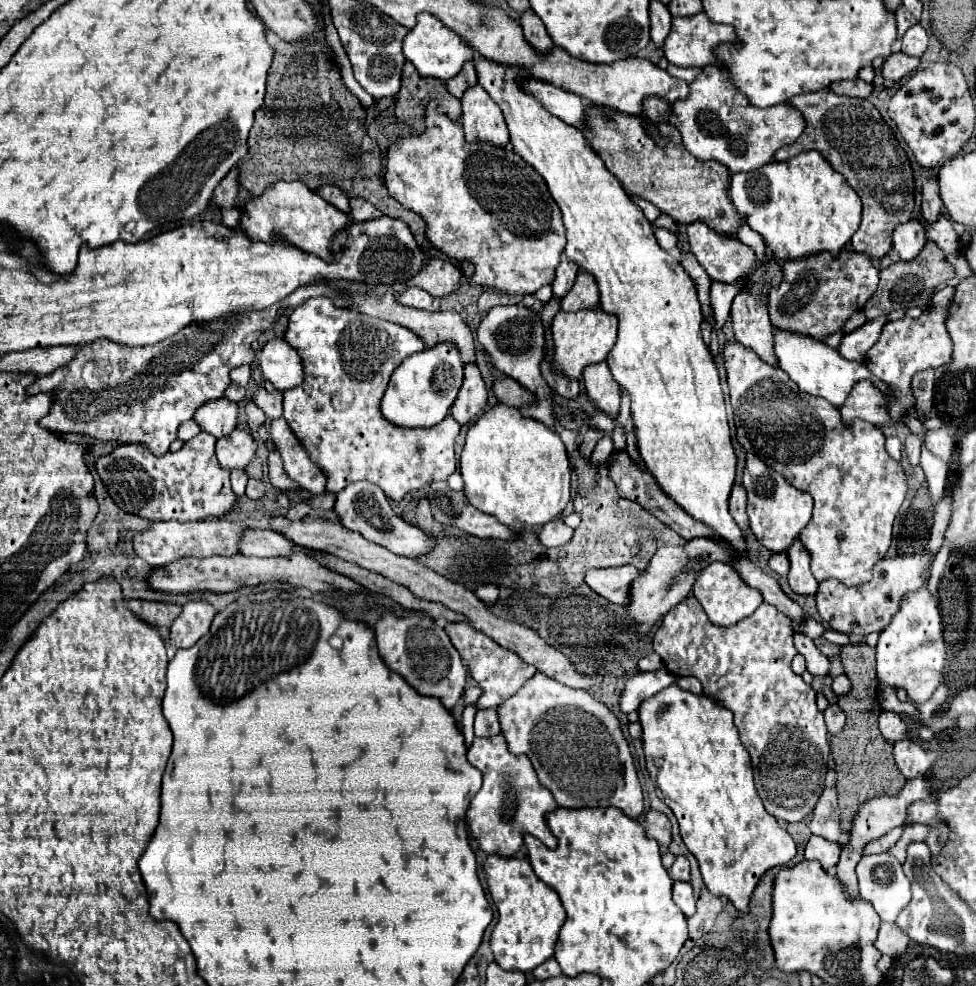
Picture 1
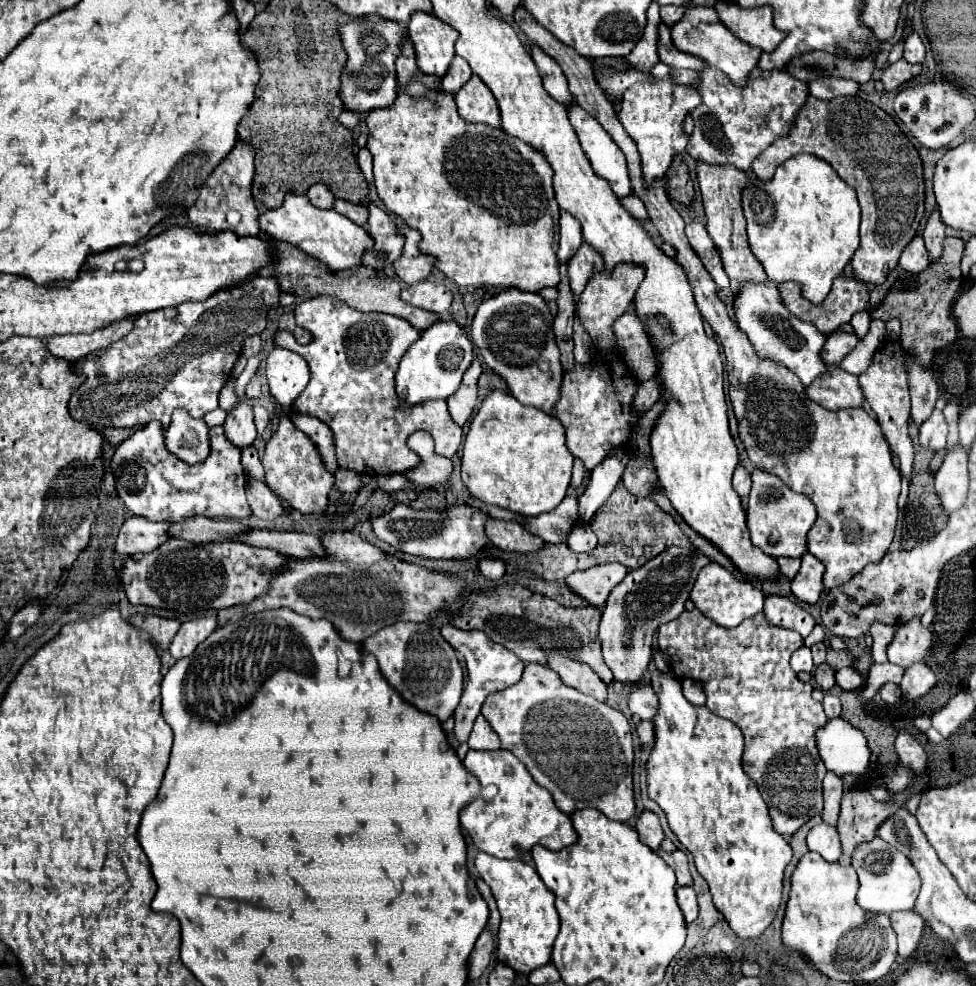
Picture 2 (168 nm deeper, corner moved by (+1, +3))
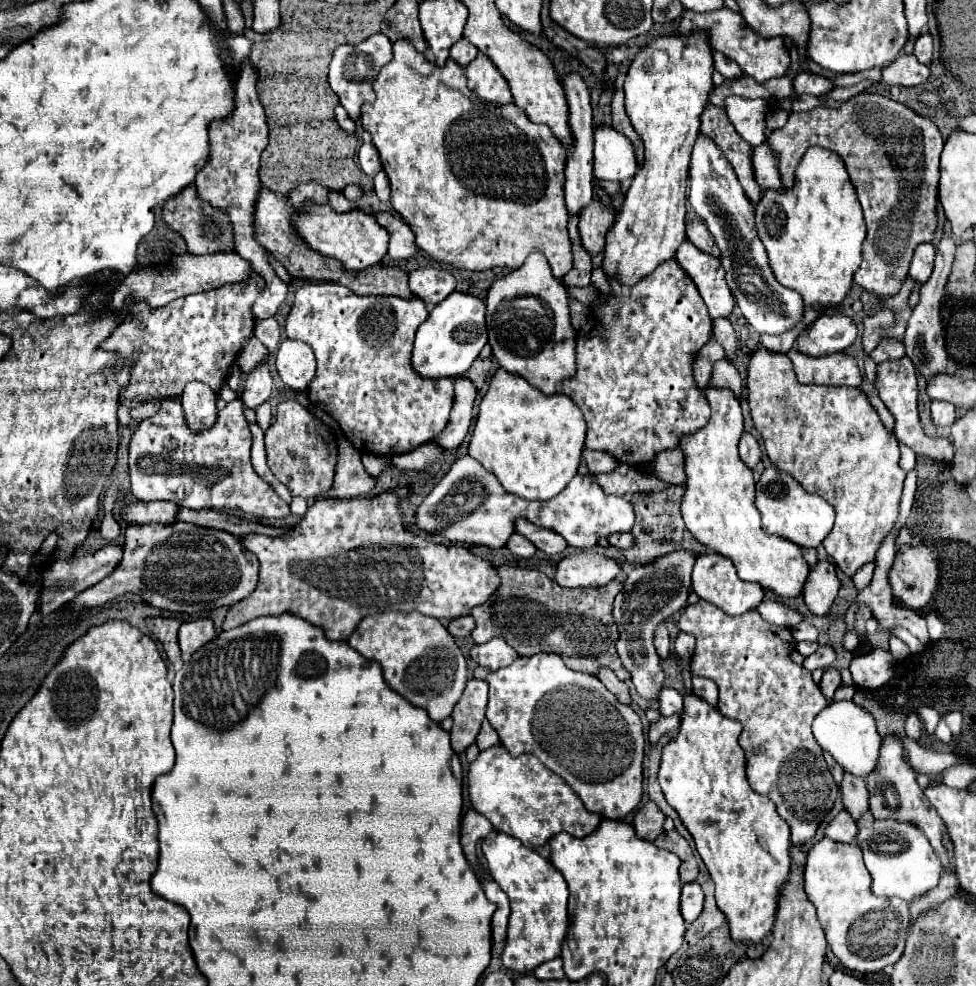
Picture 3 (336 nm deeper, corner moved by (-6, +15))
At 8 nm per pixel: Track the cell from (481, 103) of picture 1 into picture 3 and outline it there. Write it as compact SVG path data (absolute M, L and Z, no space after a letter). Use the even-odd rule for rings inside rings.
M479 53L477 59L467 65L465 75L471 93L475 93L481 101L493 101L499 105L513 103L513 95L509 91L507 81L485 55Z

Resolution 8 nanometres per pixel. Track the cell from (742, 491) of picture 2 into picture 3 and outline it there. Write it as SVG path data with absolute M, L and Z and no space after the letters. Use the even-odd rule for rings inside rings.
M743 433L741 441L739 441L739 457L749 469L753 469L761 461L759 443L757 443L757 439L751 433Z

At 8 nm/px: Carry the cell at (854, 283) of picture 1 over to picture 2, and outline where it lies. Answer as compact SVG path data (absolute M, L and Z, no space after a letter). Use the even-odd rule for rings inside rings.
M840 275L834 285L832 285L832 291L828 293L826 301L820 303L820 305L812 305L808 299L802 297L800 293L800 287L798 285L778 285L780 293L782 293L782 299L786 303L786 307L794 313L794 316L798 317L803 321L810 322L816 326L816 329L824 335L830 335L832 331L836 331L840 325L848 323L852 319L854 313L858 311L864 311L868 307L868 297L870 297L870 287L864 285L862 281L856 281L856 277L844 277Z

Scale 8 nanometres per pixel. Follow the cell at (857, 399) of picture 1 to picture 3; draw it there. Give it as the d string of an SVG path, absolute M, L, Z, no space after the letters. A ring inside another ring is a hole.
M791 349L787 353L793 361L797 379L801 383L815 383L815 385L861 385L861 371L857 361L845 353L831 353L823 357L809 357Z

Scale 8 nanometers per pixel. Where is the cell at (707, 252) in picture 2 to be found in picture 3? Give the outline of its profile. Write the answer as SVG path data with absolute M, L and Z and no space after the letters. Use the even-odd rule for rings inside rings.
M695 219L695 221L691 221L691 223L687 225L687 239L689 239L695 247L699 247L701 251L705 251L705 253L709 253L709 255L713 255L713 257L719 257L719 247L715 245L715 241L713 241L713 237L711 237L707 225L703 225L701 219Z

